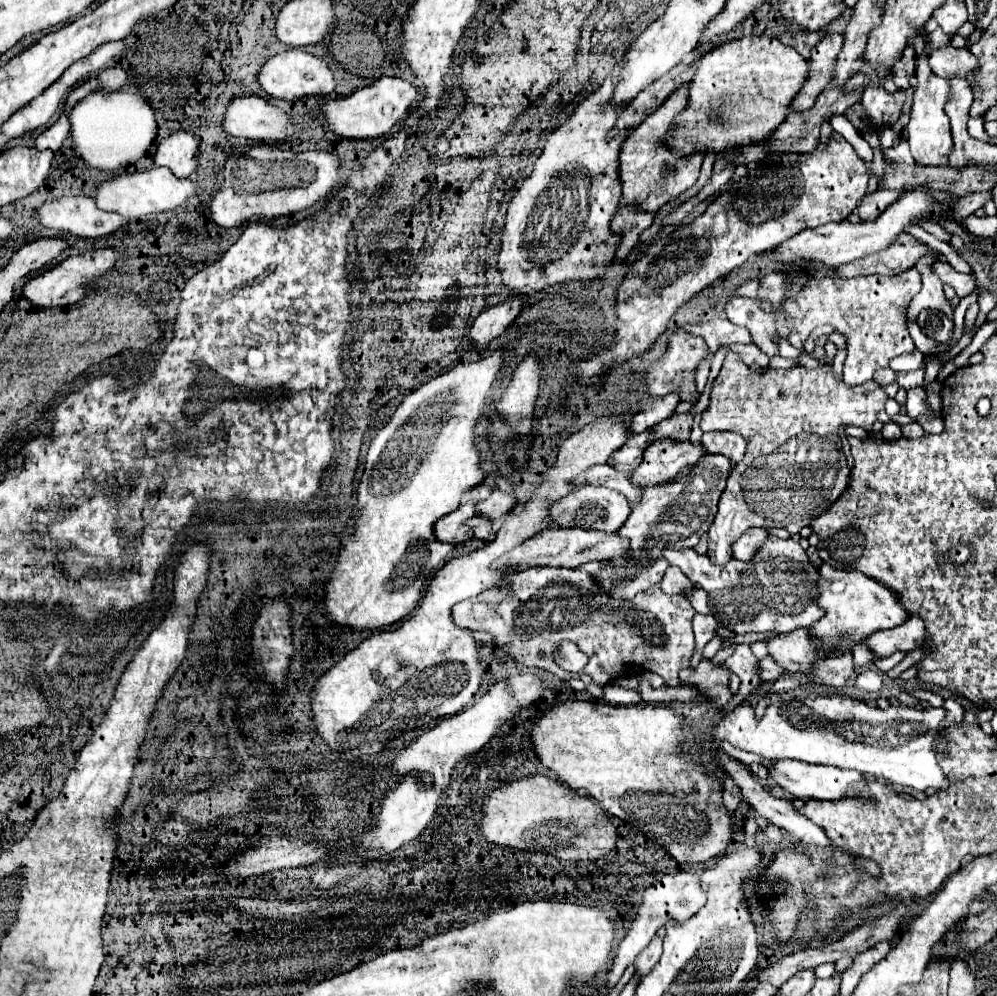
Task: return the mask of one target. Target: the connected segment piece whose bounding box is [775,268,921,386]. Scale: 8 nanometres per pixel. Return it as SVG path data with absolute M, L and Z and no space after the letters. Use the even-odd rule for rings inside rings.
M909 268L893 278L877 274L857 276L847 280L837 280L829 276L813 278L801 290L801 294L781 302L775 308L777 334L801 350L815 326L819 326L821 322L829 322L847 336L849 348L843 370L845 384L847 386L863 384L873 378L877 368L885 368L893 356L911 352L915 348L907 332L905 314L909 302L919 292L919 288L921 288L921 276L915 268ZM787 318L793 320L793 328L787 326Z

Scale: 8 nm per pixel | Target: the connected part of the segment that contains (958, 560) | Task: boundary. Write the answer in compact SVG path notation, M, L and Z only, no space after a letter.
M965 544L955 546L955 548L951 550L951 554L949 554L949 558L951 558L955 564L965 564L965 562L969 560L969 556L971 556L971 550L969 550L969 546L965 546Z

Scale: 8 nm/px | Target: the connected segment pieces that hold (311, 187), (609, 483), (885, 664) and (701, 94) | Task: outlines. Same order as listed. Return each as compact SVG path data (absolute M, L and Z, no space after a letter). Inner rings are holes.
M253 146L241 156L233 154L223 166L223 186L209 202L209 218L219 228L237 228L253 220L273 220L313 206L335 190L339 158L331 152L291 152L275 146ZM261 204L277 208L261 208Z
M603 464L603 466L597 466L597 468L589 468L589 472L585 472L585 484L607 486L611 490L617 490L629 502L641 500L641 490L633 488L633 484L629 482L629 476L631 476L629 472L617 472L609 464Z
M897 652L897 654L893 654L893 656L889 656L889 658L883 658L883 660L875 660L875 666L877 666L877 670L881 670L881 672L887 672L887 670L891 670L895 664L899 664L901 660L903 660L903 652Z
M765 34L761 36L743 36L739 40L723 42L717 48L709 50L701 58L693 62L695 76L689 84L689 100L687 106L677 118L673 120L673 128L663 138L663 144L671 148L677 156L693 154L697 148L703 152L725 152L731 148L739 148L751 142L765 140L775 128L779 128L785 122L785 116L789 114L789 104L795 98L795 94L801 90L805 78L807 78L807 62L801 58L801 54L791 48L783 46L777 38L769 38Z

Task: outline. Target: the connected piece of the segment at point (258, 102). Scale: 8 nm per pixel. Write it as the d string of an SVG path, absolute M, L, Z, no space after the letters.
M237 96L229 100L223 114L223 130L231 136L251 140L271 138L277 144L295 132L289 116L259 96Z

